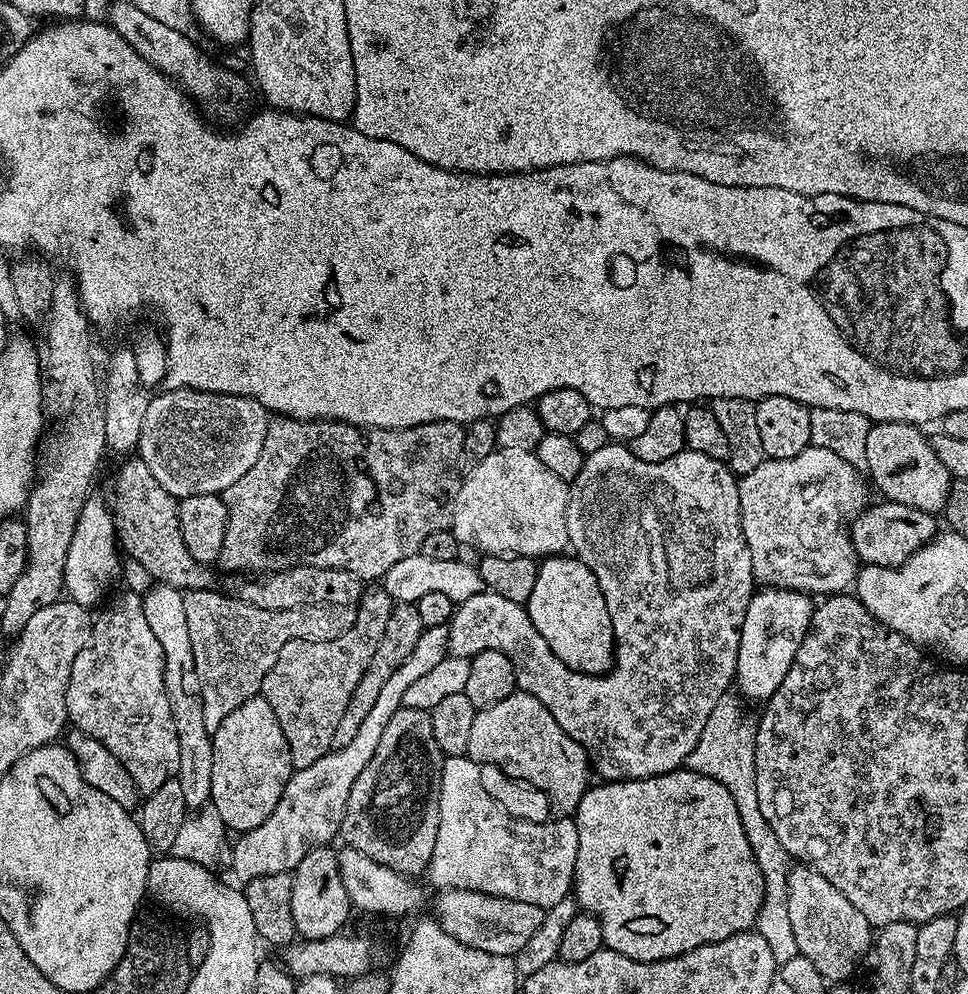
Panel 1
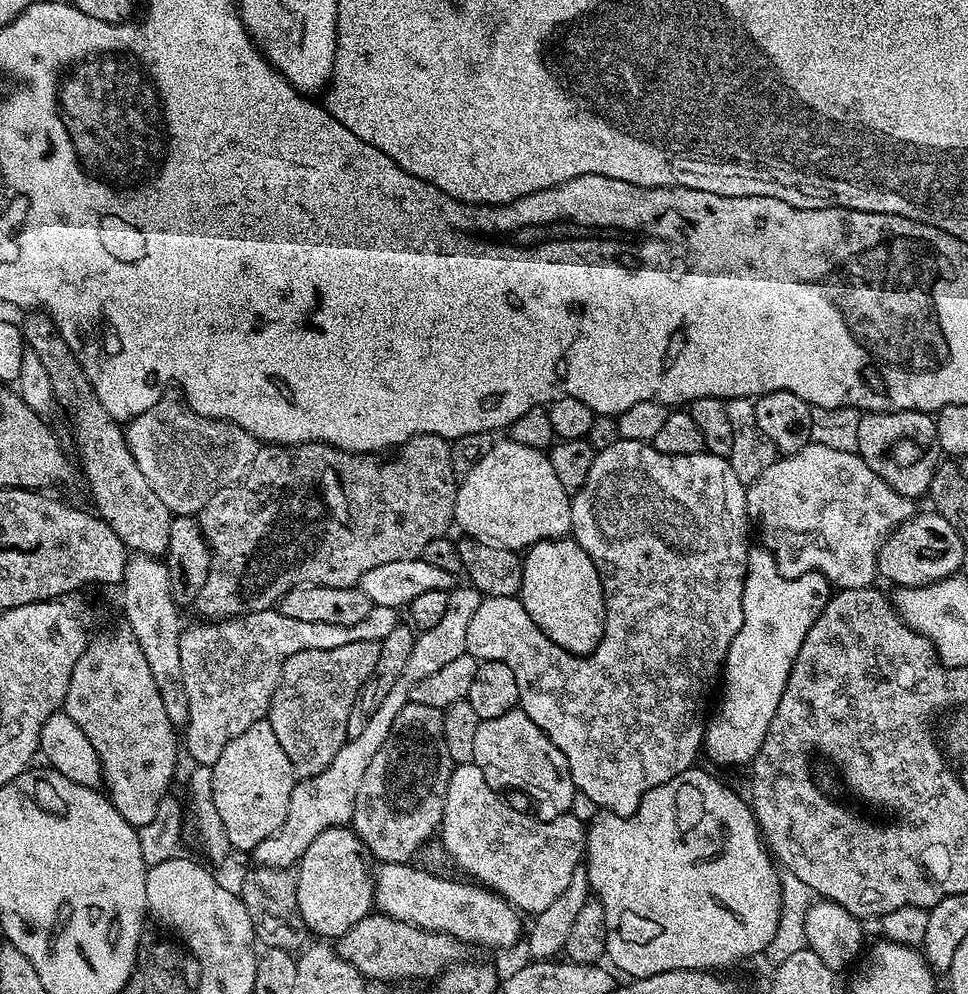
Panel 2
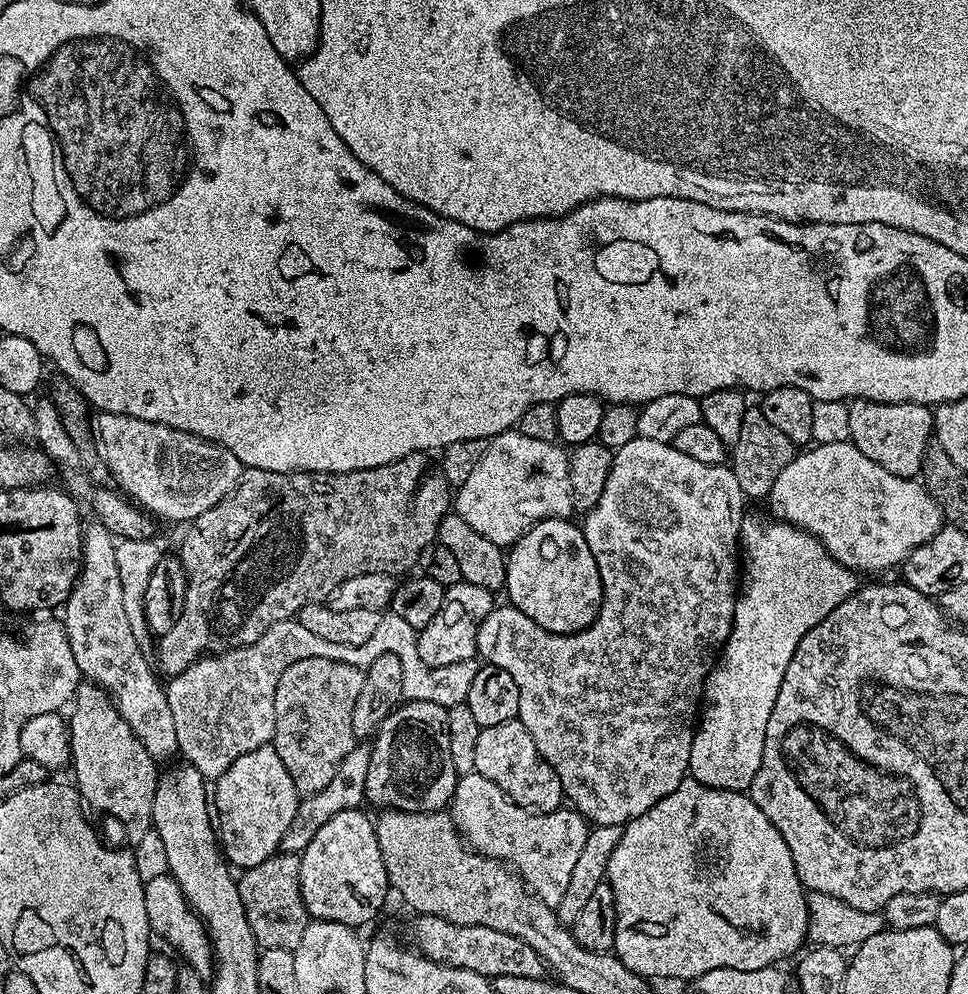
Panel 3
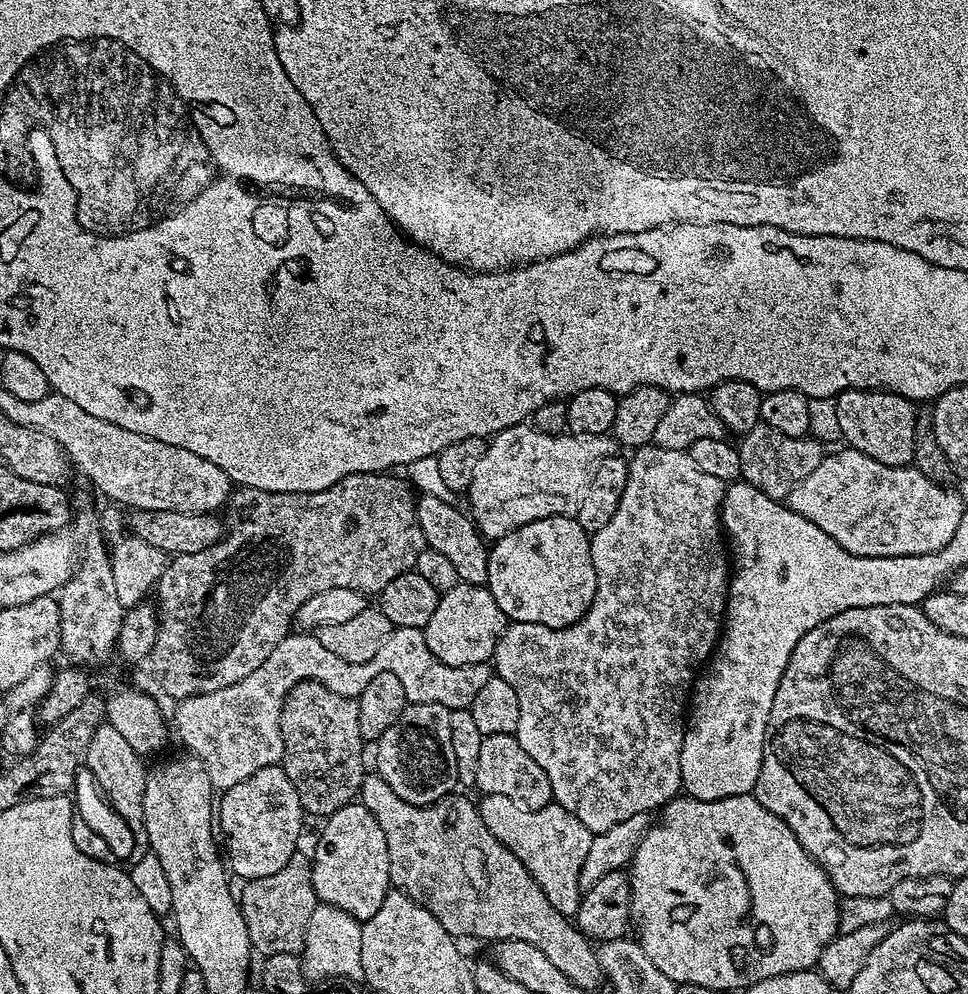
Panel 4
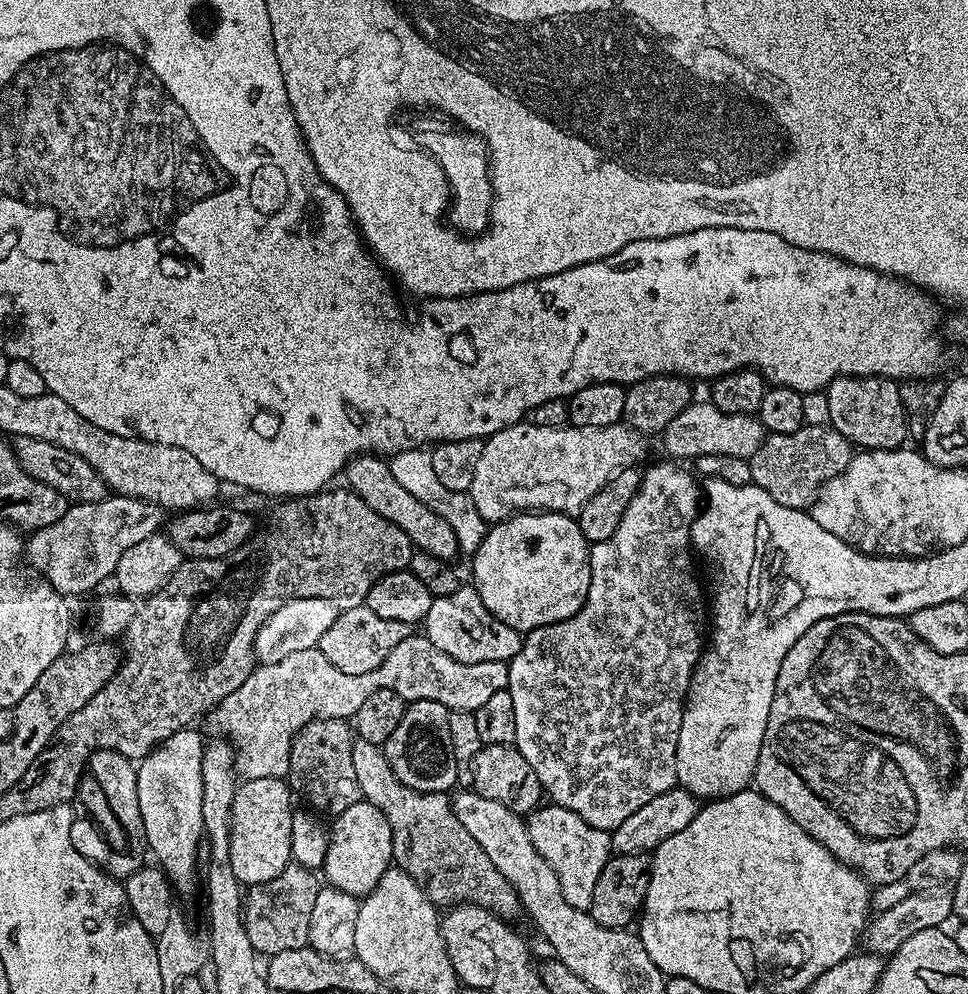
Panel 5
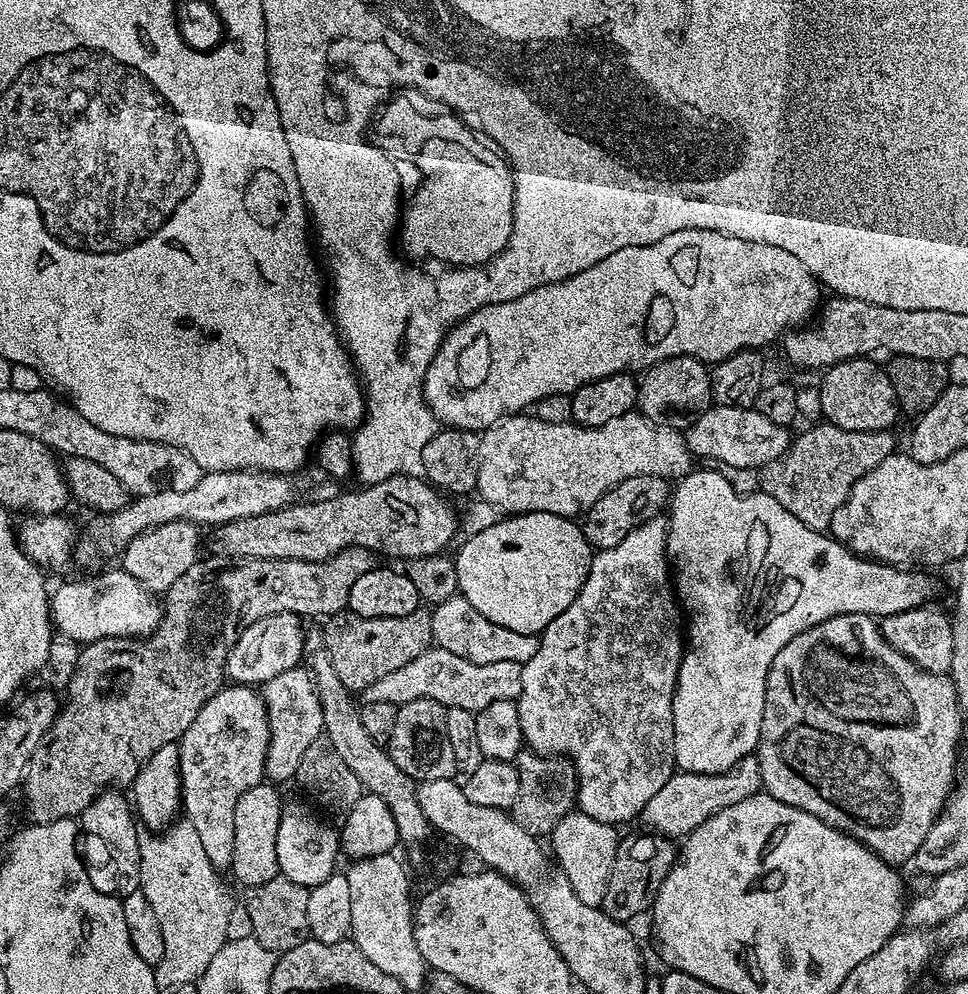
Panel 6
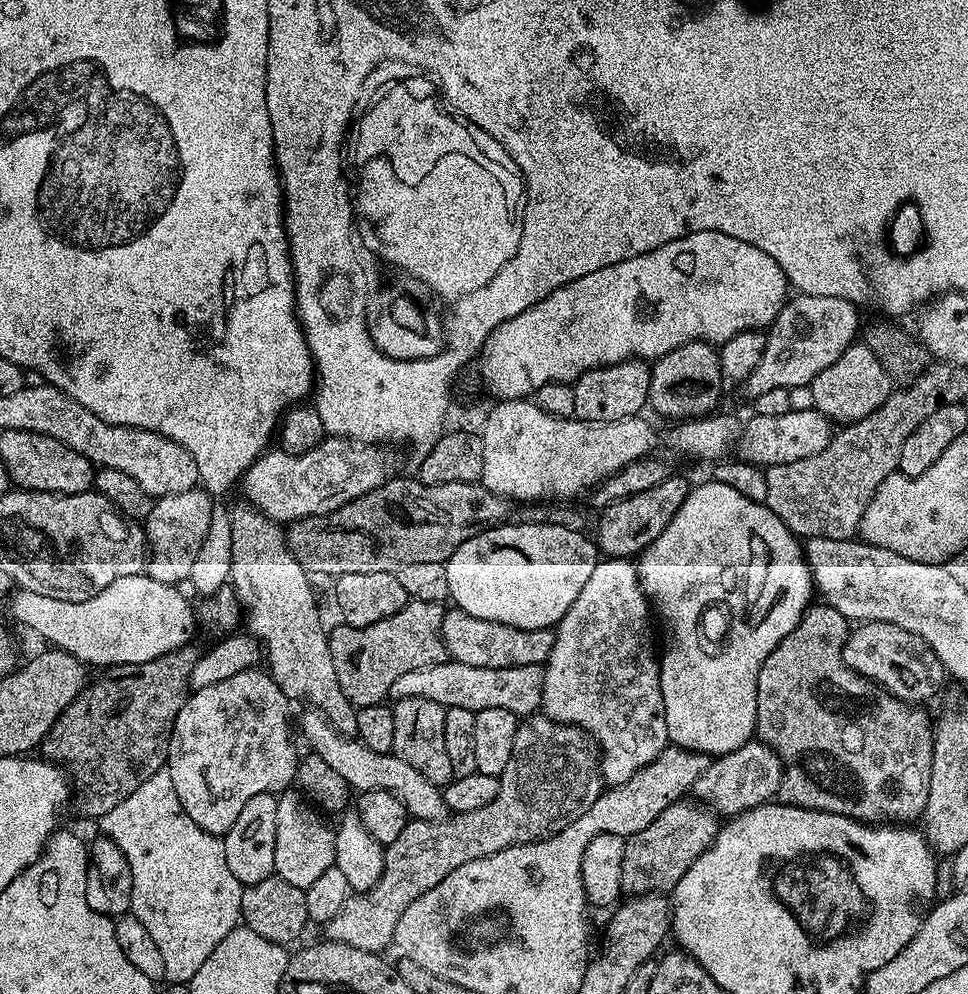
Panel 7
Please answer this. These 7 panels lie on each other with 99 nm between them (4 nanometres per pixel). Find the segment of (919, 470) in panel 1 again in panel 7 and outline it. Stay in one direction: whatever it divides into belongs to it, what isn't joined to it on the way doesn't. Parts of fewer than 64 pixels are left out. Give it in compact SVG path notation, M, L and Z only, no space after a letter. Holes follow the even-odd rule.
M863 342L850 345L838 362L826 366L826 370L814 378L810 387L812 407L840 426L853 424L856 420L874 414L894 391L894 383L882 368L882 363L874 358L874 350L870 350Z

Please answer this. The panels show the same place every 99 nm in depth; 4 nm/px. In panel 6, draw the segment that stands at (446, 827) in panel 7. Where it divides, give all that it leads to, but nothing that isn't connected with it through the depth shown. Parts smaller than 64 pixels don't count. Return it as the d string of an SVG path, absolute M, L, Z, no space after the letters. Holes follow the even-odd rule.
M531 750L521 751L514 763L518 770L518 796L514 798L510 815L533 836L547 837L562 817L577 807L576 768L563 756L540 756Z

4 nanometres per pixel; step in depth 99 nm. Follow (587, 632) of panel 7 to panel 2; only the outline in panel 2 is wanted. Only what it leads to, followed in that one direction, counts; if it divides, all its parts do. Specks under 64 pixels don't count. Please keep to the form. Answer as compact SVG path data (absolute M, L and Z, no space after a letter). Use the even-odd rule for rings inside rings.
M619 440L614 442L614 446L606 446L606 450L597 452L594 458L594 466L590 466L590 474L586 474L586 482L571 497L572 502L572 531L571 539L578 541L582 546L582 550L586 550L586 554L590 554L590 558L594 562L594 566L598 570L600 580L604 583L604 633L598 642L598 646L586 656L576 656L573 652L562 650L562 646L558 646L554 642L550 642L550 638L546 638L546 634L542 634L538 630L538 626L534 626L534 622L530 618L530 614L526 614L526 610L522 606L522 602L515 596L507 596L506 598L494 598L493 596L481 599L478 610L474 610L474 618L470 618L470 626L466 629L466 653L474 657L477 662L481 660L497 660L498 662L506 662L506 666L510 666L510 671L514 673L514 679L518 682L518 694L520 695L519 709L527 714L534 722L534 726L538 726L538 730L542 730L546 734L546 738L550 738L550 742L554 742L554 746L558 746L558 750L562 750L562 754L566 754L566 762L570 766L570 774L574 778L574 786L577 793L581 797L584 796L592 804L597 804L597 809L613 812L615 816L629 816L638 810L640 799L642 799L650 789L654 786L662 786L662 782L670 782L670 778L678 778L678 774L687 772L689 768L697 763L696 755L701 755L702 745L704 743L704 729L706 727L706 715L704 711L708 708L708 699L712 696L712 687L717 687L718 681L721 679L724 670L724 659L730 650L730 642L734 642L734 634L738 634L738 630L742 630L742 590L744 589L744 579L748 573L748 550L750 541L748 541L748 516L750 520L750 509L748 507L748 494L746 485L738 478L738 474L734 474L732 463L723 456L714 456L711 452L705 450L698 454L686 454L685 456L675 456L674 454L662 454L658 449L653 448L648 442L630 442L629 440Z

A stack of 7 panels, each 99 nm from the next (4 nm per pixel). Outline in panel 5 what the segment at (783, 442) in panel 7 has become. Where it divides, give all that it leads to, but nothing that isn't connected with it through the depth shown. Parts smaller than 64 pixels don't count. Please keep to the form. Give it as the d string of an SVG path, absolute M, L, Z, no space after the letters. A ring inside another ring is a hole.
M693 402L686 406L686 410L682 410L682 414L670 421L670 426L666 426L662 441L665 450L672 455L669 457L680 462L695 462L699 456L706 454L730 454L730 458L748 460L756 453L758 446L762 446L765 435L764 427L756 416L726 414L711 402Z

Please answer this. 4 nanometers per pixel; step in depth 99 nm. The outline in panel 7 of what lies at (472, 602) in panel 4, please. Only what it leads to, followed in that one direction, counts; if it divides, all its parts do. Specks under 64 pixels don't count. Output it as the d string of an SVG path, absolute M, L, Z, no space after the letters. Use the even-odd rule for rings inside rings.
M449 607L442 624L444 645L449 657L466 666L487 668L513 668L514 666L541 666L547 664L554 646L552 628L515 628L486 618L474 618L461 608Z

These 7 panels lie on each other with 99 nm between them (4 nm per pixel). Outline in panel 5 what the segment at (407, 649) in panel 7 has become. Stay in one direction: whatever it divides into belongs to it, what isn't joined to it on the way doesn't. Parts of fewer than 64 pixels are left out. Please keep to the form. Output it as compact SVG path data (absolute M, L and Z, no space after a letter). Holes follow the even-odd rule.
M348 606L338 618L334 618L334 626L322 634L318 647L334 666L338 666L338 670L342 670L342 674L370 674L370 670L378 670L378 666L386 662L390 650L394 650L398 642L413 635L413 632L413 625L378 618L378 614L366 606Z

